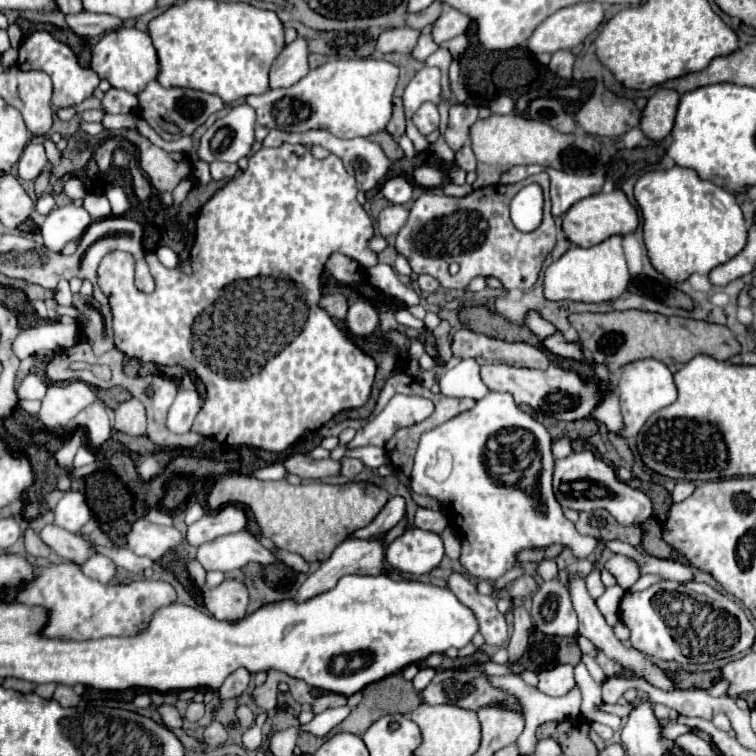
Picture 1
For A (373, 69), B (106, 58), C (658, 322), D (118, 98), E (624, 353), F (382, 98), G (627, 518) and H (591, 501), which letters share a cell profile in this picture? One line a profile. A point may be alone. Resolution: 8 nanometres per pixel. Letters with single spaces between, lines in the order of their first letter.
A F
B
C E
D
G H

